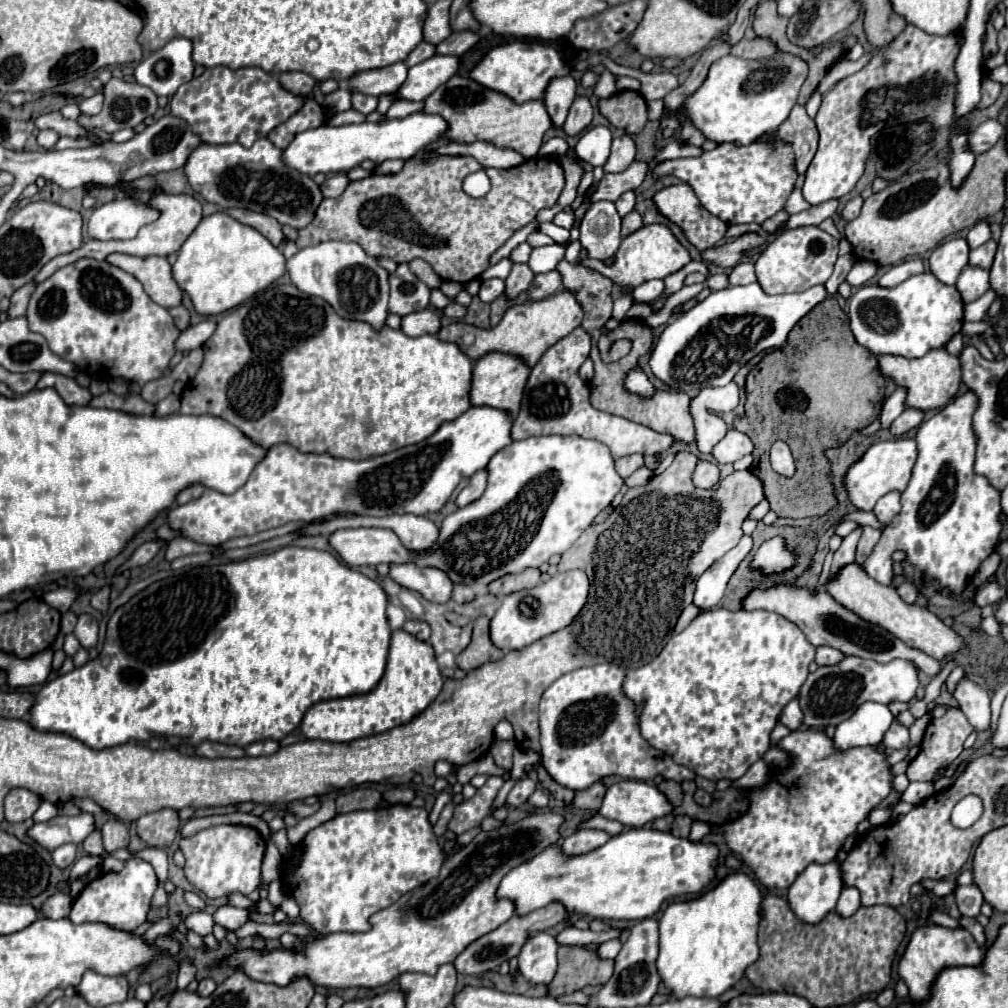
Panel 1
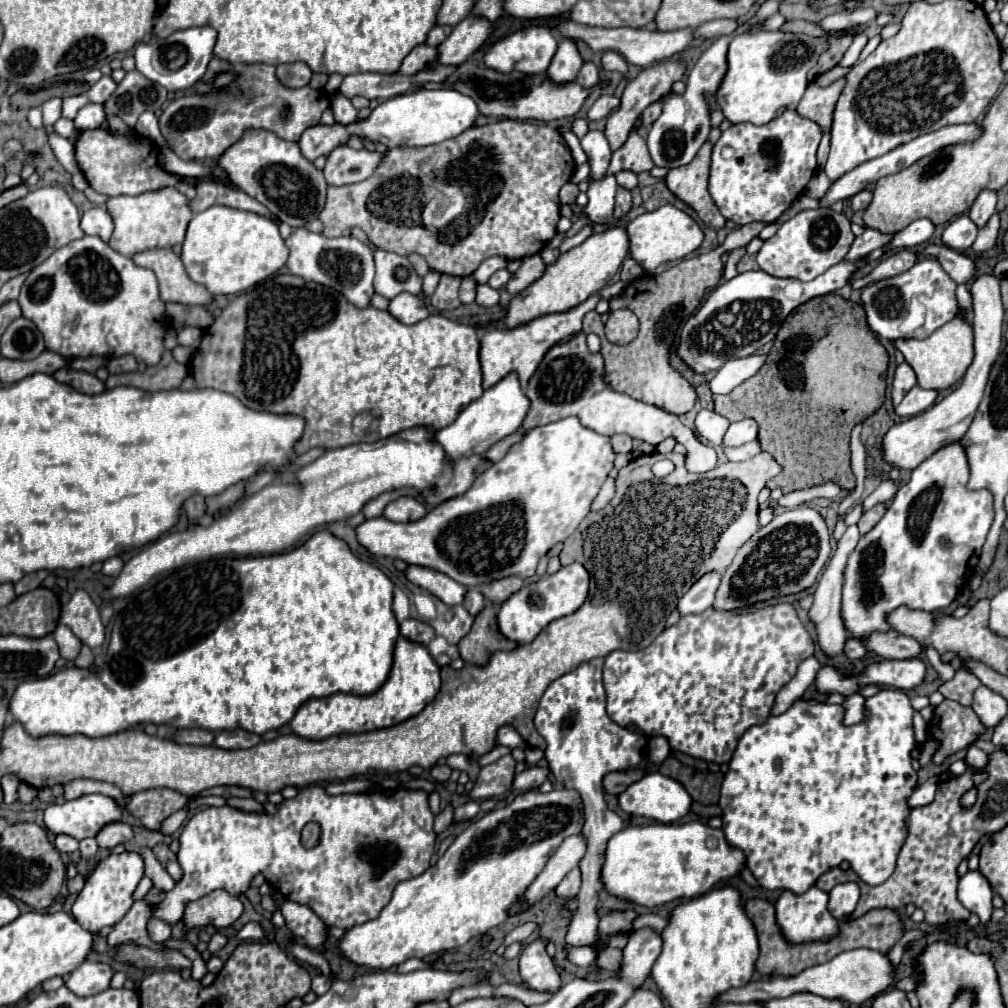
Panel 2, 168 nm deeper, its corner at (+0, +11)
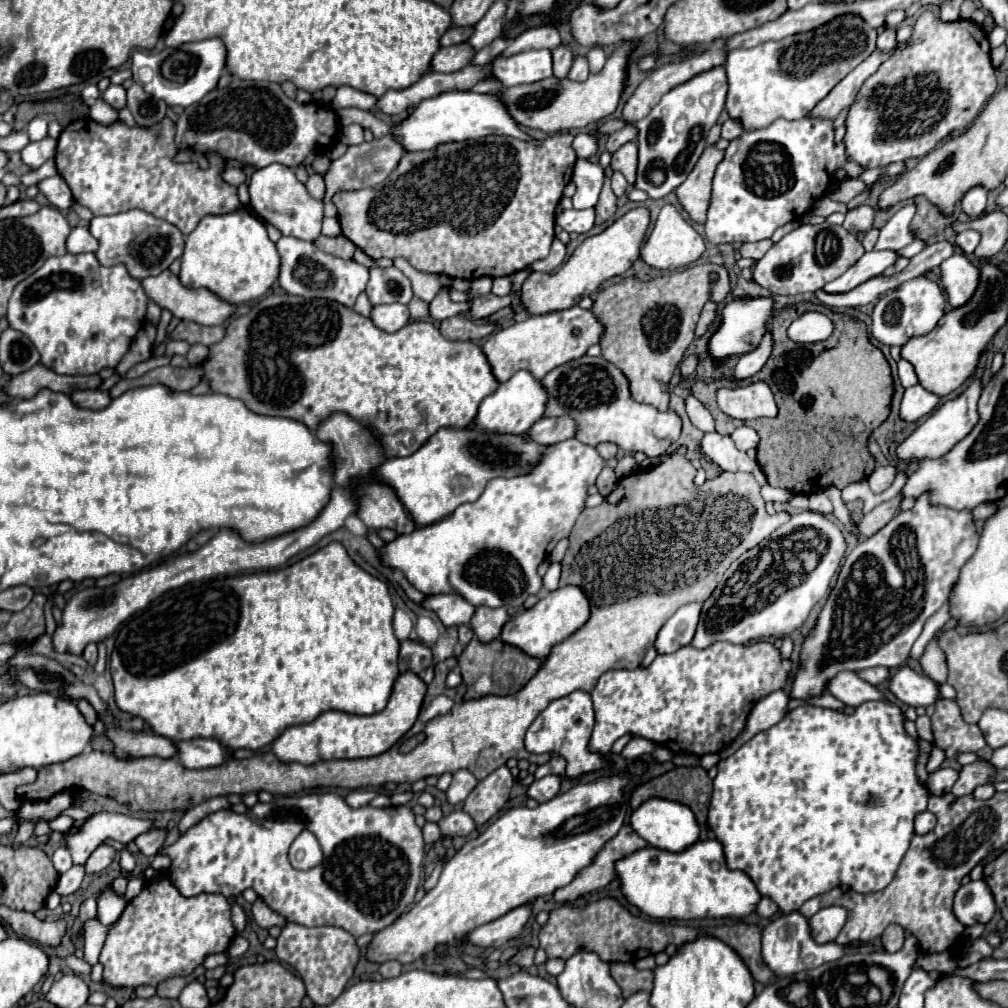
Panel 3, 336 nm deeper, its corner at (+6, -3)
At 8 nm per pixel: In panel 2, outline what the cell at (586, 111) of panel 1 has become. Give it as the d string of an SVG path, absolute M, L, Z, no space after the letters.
M585 62L581 72L577 74L577 84L581 84L585 90L593 90L593 86L599 82L599 68L593 62Z

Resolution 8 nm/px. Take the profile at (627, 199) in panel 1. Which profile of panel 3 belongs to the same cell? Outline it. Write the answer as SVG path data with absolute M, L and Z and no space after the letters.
M613 172L613 176L611 176L611 188L613 188L615 196L623 196L627 192L629 184L627 184L627 180L625 180L625 176L621 172Z

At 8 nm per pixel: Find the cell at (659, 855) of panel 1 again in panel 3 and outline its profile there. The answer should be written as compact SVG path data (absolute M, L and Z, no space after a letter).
M701 840L673 854L647 846L617 862L617 876L625 898L653 918L745 918L755 912L761 894L753 880L739 870L729 870L719 840Z

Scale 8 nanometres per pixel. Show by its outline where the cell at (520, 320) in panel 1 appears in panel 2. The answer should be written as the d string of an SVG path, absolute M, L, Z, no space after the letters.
M611 226L601 234L589 236L581 246L561 254L555 264L547 266L545 274L539 280L535 280L529 288L519 292L511 300L507 316L503 318L503 326L521 326L521 322L529 322L529 318L539 318L541 314L559 314L571 310L573 306L579 306L591 294L607 286L607 280L619 270L627 252L629 252L629 238L625 226L621 228Z

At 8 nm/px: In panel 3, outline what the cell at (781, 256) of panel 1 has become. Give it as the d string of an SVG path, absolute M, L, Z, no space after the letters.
M829 222L823 224L801 224L787 236L783 236L777 244L769 248L769 252L755 264L753 280L769 290L771 294L781 296L797 296L805 292L815 292L823 288L823 284L839 278L847 268L851 268L865 254L857 236L847 232L843 226L833 226Z

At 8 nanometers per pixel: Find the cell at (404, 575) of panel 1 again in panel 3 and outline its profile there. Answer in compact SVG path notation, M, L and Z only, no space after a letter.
M459 594L427 596L427 600L423 602L423 608L433 610L445 626L469 624L471 616L475 614L475 606L471 606L471 604L469 604L465 598L461 598Z

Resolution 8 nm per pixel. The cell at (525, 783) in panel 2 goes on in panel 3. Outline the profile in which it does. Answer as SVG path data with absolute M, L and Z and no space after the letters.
M545 776L541 780L535 780L529 790L527 790L527 796L529 798L535 798L537 802L547 802L551 800L553 796L557 796L561 788L561 778L559 776Z

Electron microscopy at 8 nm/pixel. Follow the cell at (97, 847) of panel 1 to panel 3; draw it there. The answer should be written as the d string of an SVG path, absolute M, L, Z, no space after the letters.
M73 866L69 872L65 872L65 874L59 876L57 886L55 886L53 890L55 890L59 896L65 898L65 896L73 894L73 892L81 886L83 876L85 876L85 868L83 868L83 866Z

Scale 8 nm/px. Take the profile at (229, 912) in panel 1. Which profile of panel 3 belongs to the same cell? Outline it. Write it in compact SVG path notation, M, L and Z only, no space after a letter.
M161 872L157 878L145 882L143 890L141 890L131 902L127 902L127 906L125 906L123 914L119 916L119 920L109 928L107 938L105 938L105 944L103 944L103 950L101 950L101 954L99 954L99 962L101 962L101 966L103 966L103 982L109 984L109 986L113 986L113 988L137 988L137 986L153 986L153 988L157 988L161 982L165 982L165 980L169 980L169 978L191 974L197 966L203 964L205 956L225 952L225 950L229 948L233 936L235 936L235 928L233 928L233 922L231 922L231 904L227 902L227 898L225 898L223 894L199 894L199 896L189 896L189 898L185 898L185 896L175 888L175 884L171 884L169 874L167 874L167 872Z

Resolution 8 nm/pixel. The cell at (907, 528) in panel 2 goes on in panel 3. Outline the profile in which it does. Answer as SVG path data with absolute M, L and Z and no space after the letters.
M929 494L917 498L911 510L899 512L887 526L883 526L871 538L865 538L853 552L845 558L839 572L837 586L831 590L821 614L817 616L811 632L805 636L799 652L799 666L793 674L793 684L789 698L809 700L825 692L827 684L845 670L859 672L871 666L897 668L909 658L909 650L925 620L935 614L949 598L953 584L957 582L959 568L975 554L979 542L979 532L975 530L975 520L971 510L951 510L929 504Z

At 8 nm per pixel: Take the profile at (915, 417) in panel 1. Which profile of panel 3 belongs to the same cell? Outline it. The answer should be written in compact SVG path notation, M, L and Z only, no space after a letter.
M915 384L905 390L903 402L901 402L901 418L907 422L917 422L921 416L935 410L939 400L941 400L939 396L935 396L933 392L927 392L921 384Z

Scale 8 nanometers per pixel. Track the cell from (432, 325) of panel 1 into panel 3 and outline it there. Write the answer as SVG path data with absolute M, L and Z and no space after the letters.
M377 304L371 308L371 322L385 330L385 332L397 332L409 322L409 310L405 304Z

